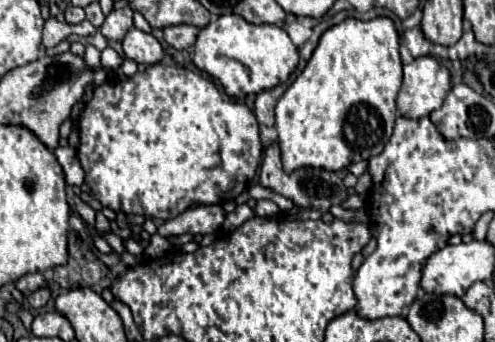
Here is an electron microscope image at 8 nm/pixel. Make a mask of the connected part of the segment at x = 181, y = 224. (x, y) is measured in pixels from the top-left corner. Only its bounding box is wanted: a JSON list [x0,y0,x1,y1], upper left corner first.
[158,204,224,236]

